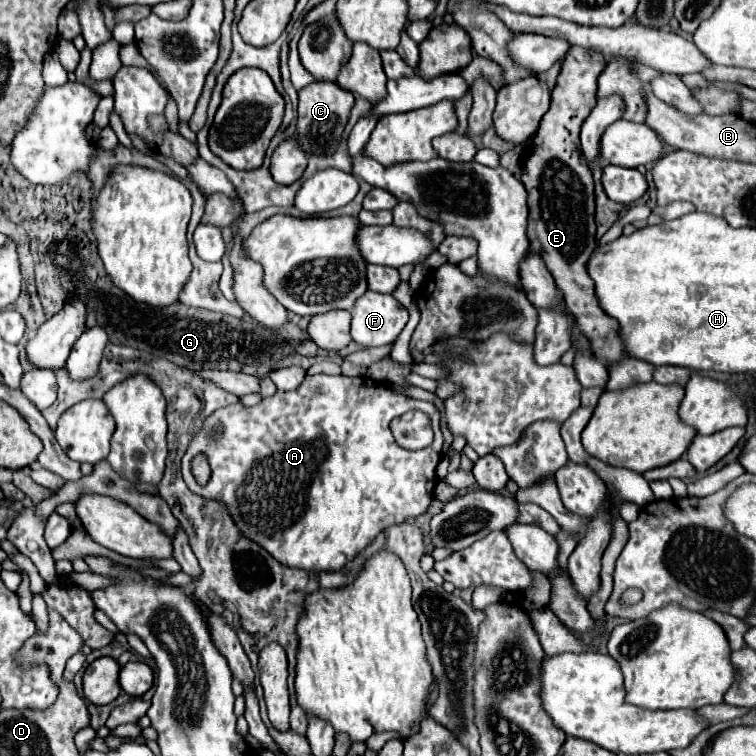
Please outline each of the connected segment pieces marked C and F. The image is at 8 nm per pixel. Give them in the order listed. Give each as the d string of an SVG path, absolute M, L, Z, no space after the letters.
M312 82L298 92L298 120L296 120L296 142L304 154L314 156L332 156L336 152L336 144L342 138L344 126L348 122L350 110L354 106L354 96L348 90L342 90L336 82Z
M366 290L352 308L350 336L364 348L394 344L408 322L408 310L392 296Z

